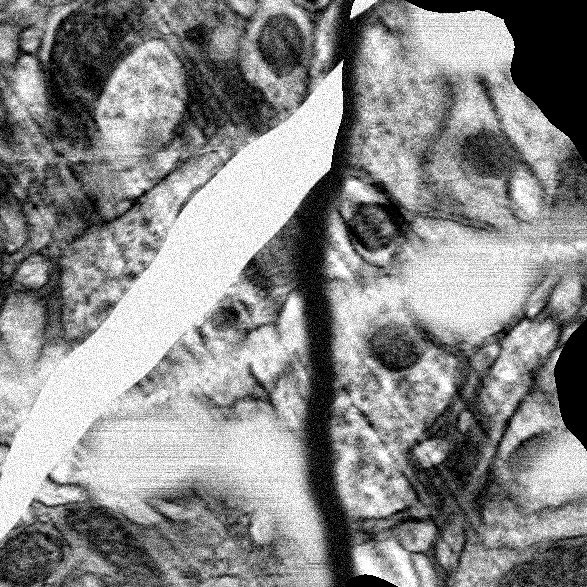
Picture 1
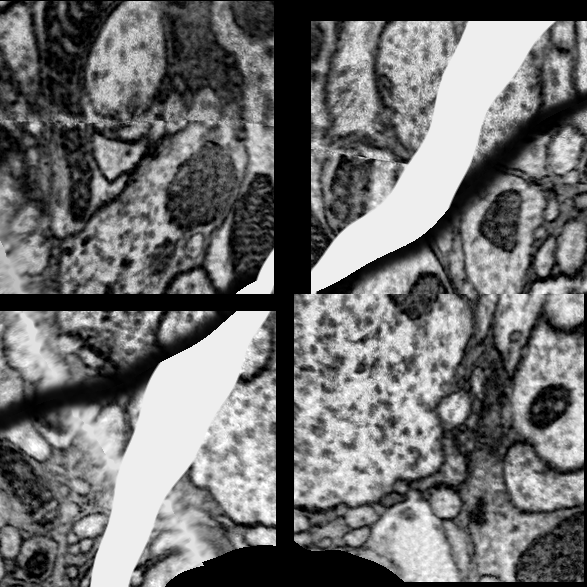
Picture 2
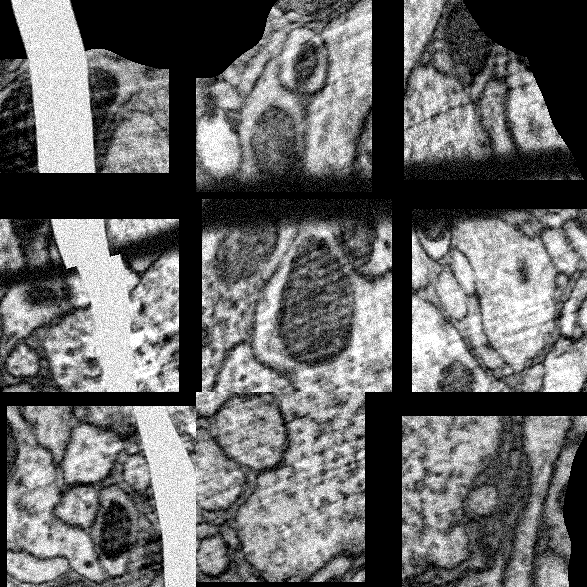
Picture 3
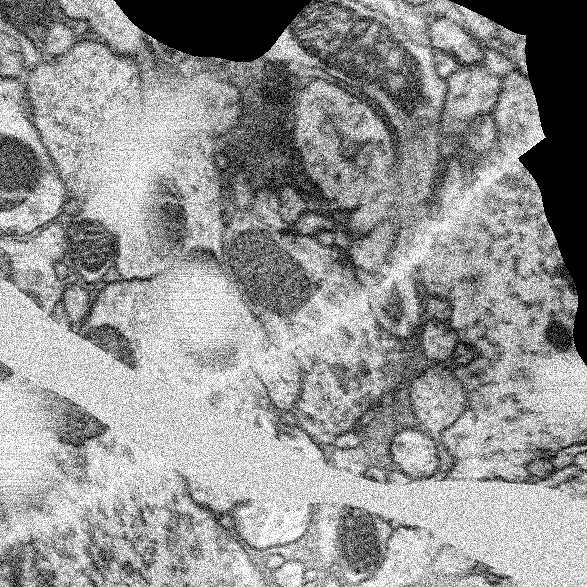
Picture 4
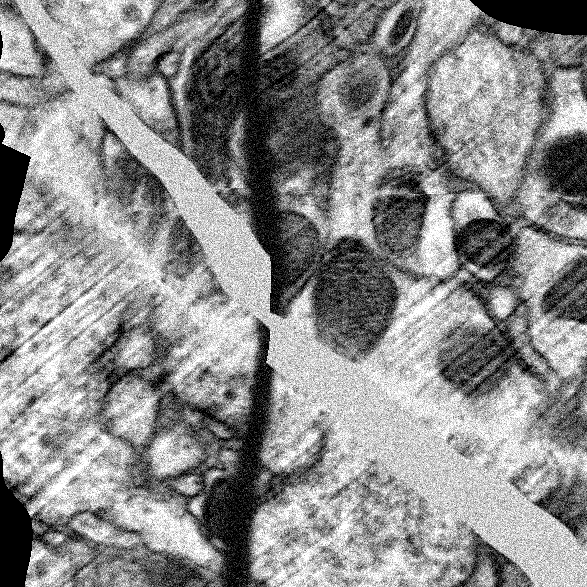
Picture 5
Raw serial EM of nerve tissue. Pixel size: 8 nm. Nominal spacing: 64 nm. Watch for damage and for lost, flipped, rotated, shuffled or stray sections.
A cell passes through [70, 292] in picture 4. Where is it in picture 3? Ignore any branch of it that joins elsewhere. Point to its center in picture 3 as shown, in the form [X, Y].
[451, 296]

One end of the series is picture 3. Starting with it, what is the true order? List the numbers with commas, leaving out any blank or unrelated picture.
3, 1, 2, 5, 4

